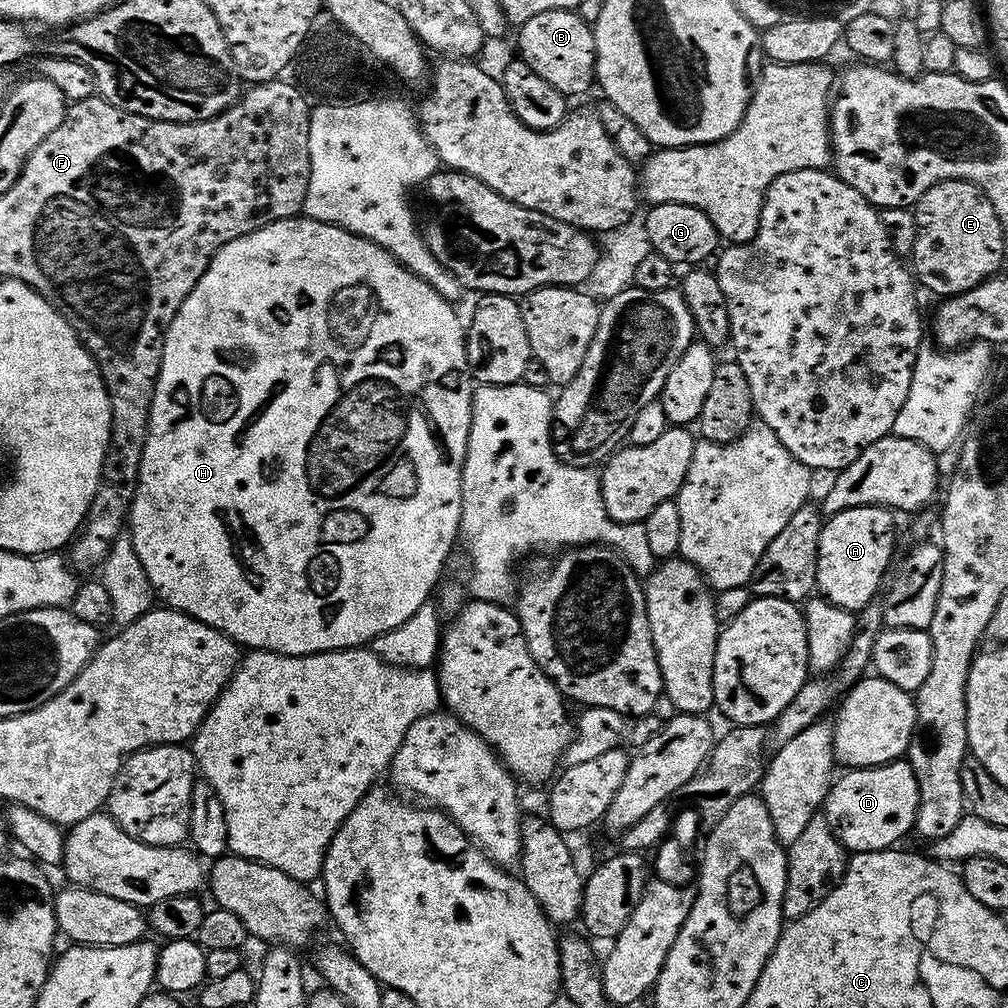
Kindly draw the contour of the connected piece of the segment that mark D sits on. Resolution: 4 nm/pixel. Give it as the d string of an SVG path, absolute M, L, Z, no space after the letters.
M908 762L885 764L883 768L858 768L845 773L841 780L839 777L833 783L828 793L826 819L849 853L883 852L896 846L908 831L915 829L919 784Z

